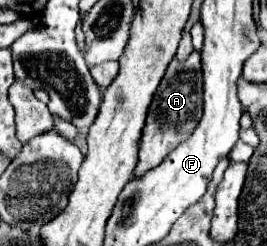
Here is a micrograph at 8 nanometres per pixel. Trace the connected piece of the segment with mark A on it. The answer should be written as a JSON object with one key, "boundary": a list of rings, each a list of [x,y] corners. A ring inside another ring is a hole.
{"boundary":[[[192,52],[192,56],[186,62],[178,62],[176,58],[170,62],[164,80],[160,82],[154,100],[150,104],[150,112],[146,118],[146,126],[142,128],[142,138],[140,138],[140,154],[138,154],[138,164],[134,170],[134,178],[140,178],[144,172],[156,168],[180,140],[186,140],[196,124],[200,122],[202,116],[202,68],[200,68],[200,54]]]}

